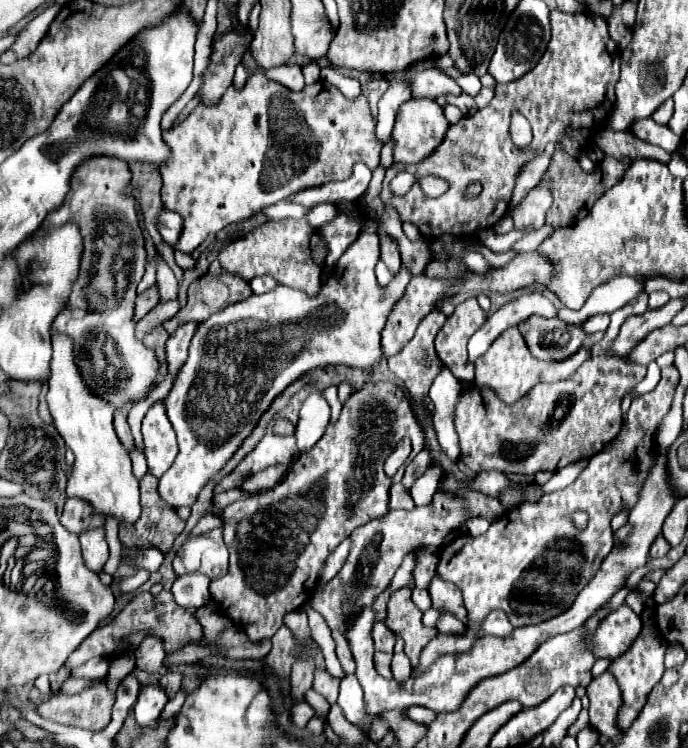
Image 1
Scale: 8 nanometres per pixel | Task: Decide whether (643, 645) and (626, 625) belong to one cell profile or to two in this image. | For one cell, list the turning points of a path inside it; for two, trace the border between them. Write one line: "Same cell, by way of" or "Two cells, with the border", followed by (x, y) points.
Two cells, with the border (611, 661), (628, 650), (633, 639), (636, 639), (637, 635), (640, 634), (641, 627), (644, 624)

